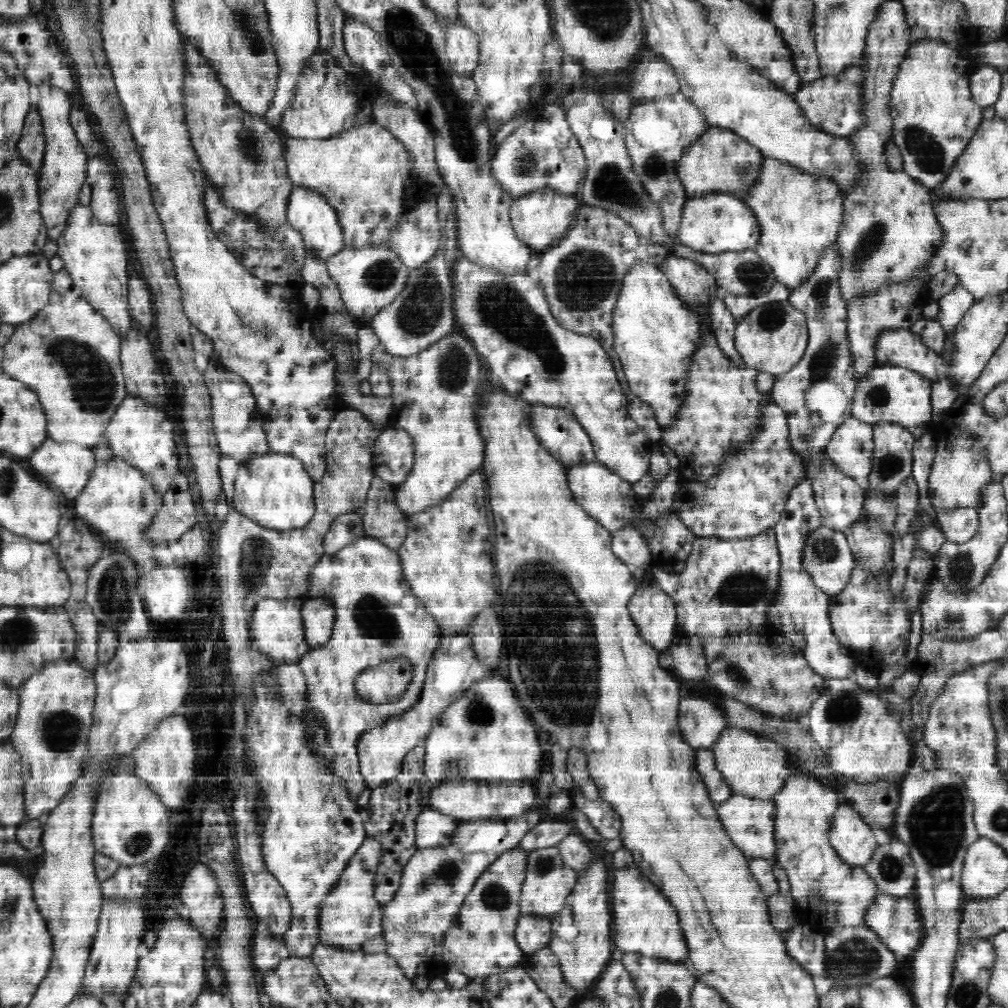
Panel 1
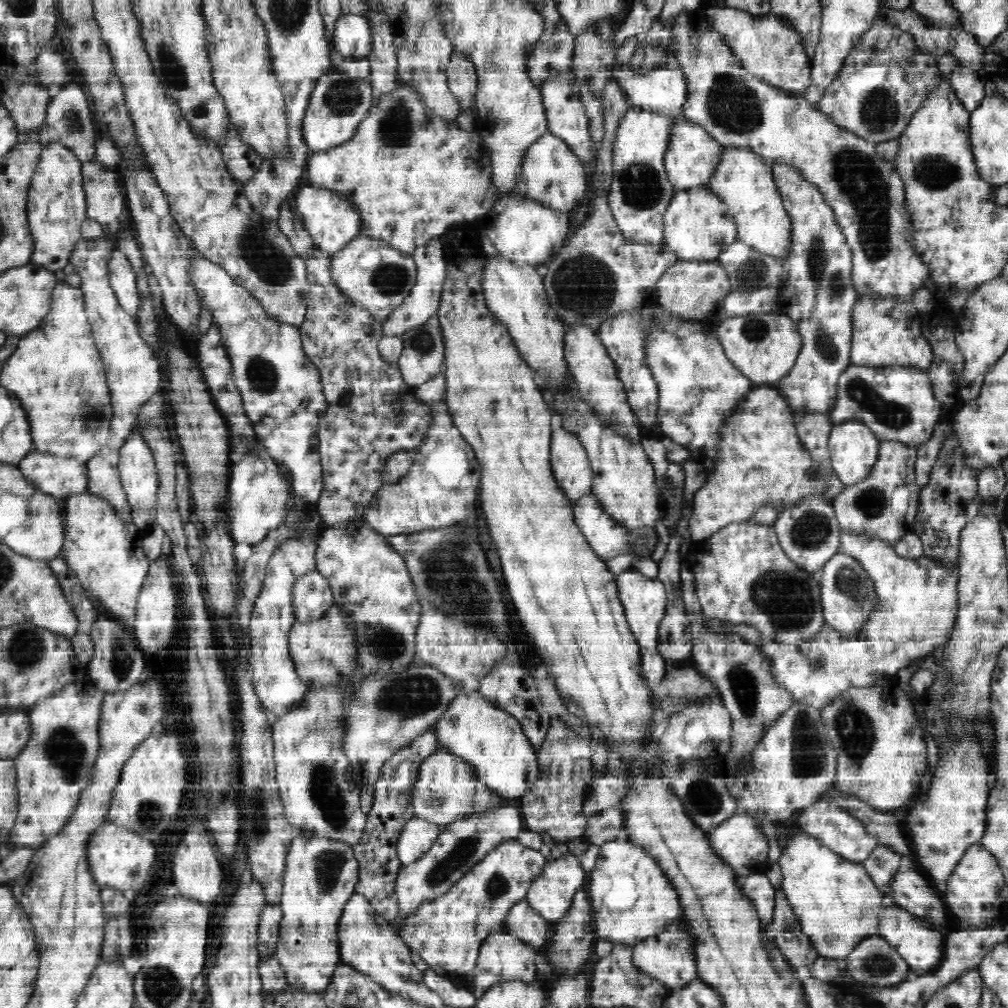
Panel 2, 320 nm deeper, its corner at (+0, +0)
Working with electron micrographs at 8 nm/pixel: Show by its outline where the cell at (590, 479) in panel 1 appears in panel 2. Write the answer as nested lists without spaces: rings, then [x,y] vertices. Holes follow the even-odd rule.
[[[590,490],[573,503],[573,511],[576,524],[581,528],[592,548],[602,558],[608,560],[618,554],[630,553],[639,554],[639,556],[659,556],[666,551],[668,537],[658,534],[655,526],[646,526],[644,530],[629,528],[621,520],[616,520],[609,512],[606,512],[604,504]]]

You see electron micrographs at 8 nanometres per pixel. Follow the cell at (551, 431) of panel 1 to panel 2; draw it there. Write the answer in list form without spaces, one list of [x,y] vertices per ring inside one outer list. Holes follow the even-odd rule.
[[[565,428],[552,431],[552,468],[573,503],[593,485],[593,468],[581,440]]]

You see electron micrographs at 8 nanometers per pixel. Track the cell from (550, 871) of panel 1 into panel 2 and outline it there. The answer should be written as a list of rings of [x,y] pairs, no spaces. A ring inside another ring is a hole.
[[[571,853],[562,854],[556,860],[547,860],[542,868],[542,872],[535,876],[530,884],[527,897],[525,898],[530,906],[539,914],[542,915],[547,922],[553,927],[558,924],[560,919],[568,912],[574,893],[584,882],[586,878],[584,868],[581,862]]]

